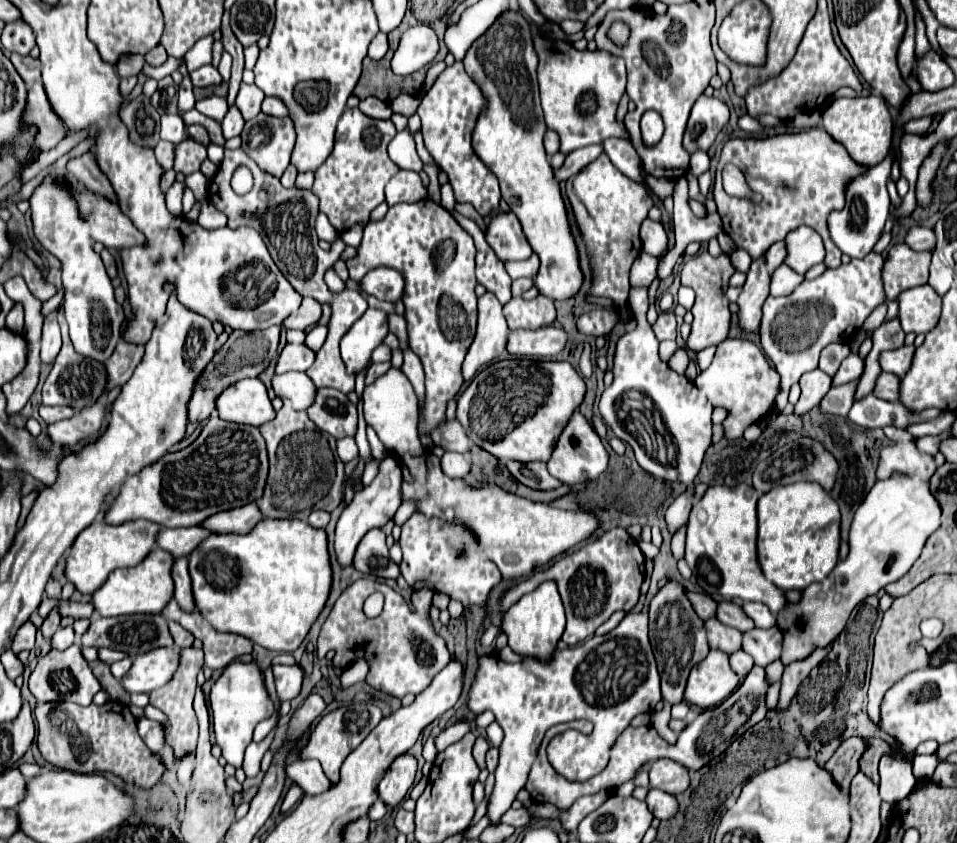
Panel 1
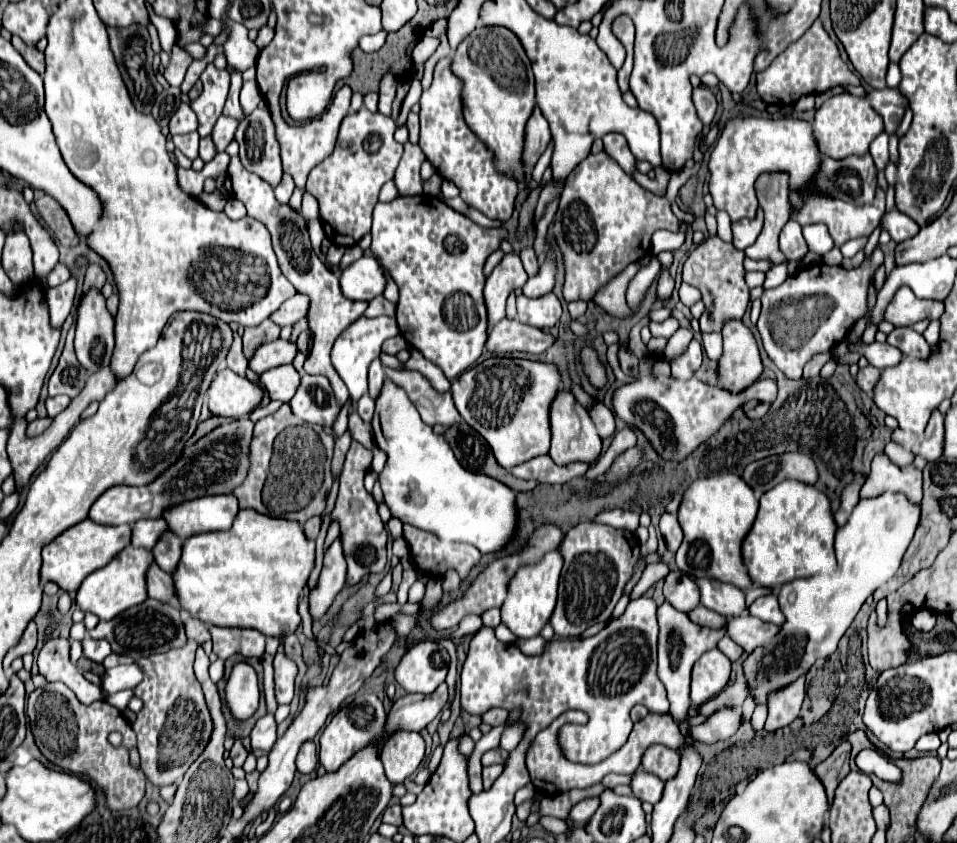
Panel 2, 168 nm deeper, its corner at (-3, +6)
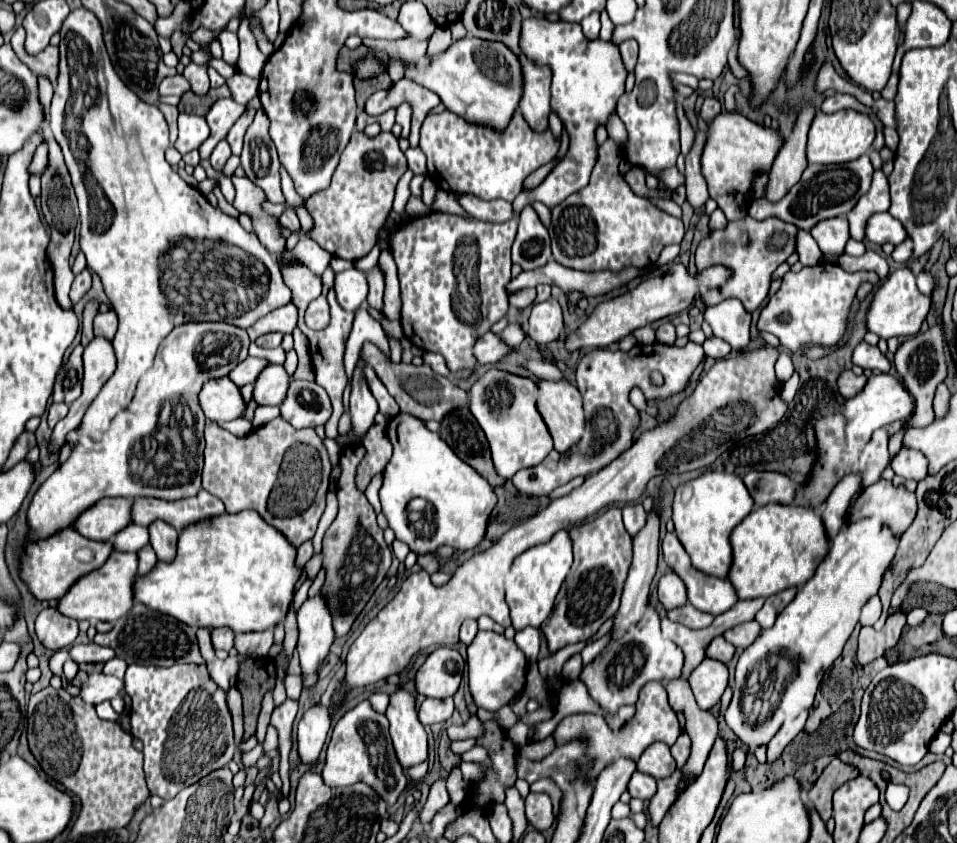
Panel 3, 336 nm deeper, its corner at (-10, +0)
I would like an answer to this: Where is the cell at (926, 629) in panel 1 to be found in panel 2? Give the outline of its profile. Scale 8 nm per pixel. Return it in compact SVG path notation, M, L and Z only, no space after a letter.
M917 610L911 614L911 624L915 630L919 632L929 632L933 626L935 626L935 612L933 610Z

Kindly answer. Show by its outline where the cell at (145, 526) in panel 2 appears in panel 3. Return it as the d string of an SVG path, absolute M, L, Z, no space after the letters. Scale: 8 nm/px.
M128 526L124 528L124 532L118 532L112 542L114 542L114 548L116 550L122 550L122 552L138 552L140 548L148 546L150 544L150 538L148 538L148 528L146 526Z

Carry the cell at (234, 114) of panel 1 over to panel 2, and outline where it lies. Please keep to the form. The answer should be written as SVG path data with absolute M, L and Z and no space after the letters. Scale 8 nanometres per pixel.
M221 116L211 132L211 138L213 138L213 144L217 148L217 152L223 152L227 148L227 144L233 140L233 134L235 134L235 128L237 128L237 120L233 118L225 118Z

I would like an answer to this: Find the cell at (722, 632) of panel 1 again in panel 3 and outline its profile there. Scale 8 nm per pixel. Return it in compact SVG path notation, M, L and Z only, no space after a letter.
M686 604L684 608L676 608L676 610L670 610L668 612L668 618L674 620L674 622L680 622L688 628L708 628L714 620L712 614L706 614L706 612L700 612L696 610L692 604Z

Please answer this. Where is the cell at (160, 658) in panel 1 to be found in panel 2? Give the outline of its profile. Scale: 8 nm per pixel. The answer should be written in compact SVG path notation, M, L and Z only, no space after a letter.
M137 662L117 664L113 668L107 668L105 674L101 676L101 690L105 694L115 694L119 690L131 690L143 680L143 676L145 674L137 666Z

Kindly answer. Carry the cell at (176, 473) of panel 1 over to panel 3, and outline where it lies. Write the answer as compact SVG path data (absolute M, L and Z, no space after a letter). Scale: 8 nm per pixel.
M104 498L98 500L72 528L90 540L110 540L116 532L132 524L132 498Z

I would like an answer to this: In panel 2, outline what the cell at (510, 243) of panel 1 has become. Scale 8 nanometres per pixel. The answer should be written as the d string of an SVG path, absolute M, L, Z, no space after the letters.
M527 246L527 248L521 252L521 262L523 262L523 266L525 266L525 270L527 270L529 276L535 276L535 274L539 272L539 262L537 262L535 252L533 252L531 246Z

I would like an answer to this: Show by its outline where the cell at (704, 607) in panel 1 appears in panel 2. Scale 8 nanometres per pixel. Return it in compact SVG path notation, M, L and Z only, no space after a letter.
M671 570L665 576L663 596L665 596L665 602L673 604L673 608L681 612L687 612L699 606L697 584L693 584L693 580L681 570Z

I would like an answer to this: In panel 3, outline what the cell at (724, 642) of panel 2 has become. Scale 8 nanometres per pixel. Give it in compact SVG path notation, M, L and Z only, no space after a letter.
M722 636L712 640L712 644L708 646L708 658L720 660L720 662L730 662L734 658L734 652L736 648L730 642L726 642Z

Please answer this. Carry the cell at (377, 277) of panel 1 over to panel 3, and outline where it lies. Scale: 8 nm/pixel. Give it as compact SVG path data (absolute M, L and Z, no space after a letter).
M350 268L346 272L336 274L336 298L344 310L356 312L366 304L368 298L368 280L366 274L358 268Z

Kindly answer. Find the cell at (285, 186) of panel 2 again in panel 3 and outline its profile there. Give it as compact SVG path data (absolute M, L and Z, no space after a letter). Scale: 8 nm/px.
M286 206L286 210L280 216L280 222L288 230L300 230L300 222L298 222L298 214L296 214L296 208L294 206Z

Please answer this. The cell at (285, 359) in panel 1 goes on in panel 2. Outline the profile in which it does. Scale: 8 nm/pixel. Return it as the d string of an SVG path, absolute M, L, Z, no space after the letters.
M277 338L275 342L263 344L261 348L255 350L255 354L249 358L249 370L255 374L263 374L269 368L281 366L281 364L291 364L297 354L297 346L291 344L289 340Z

